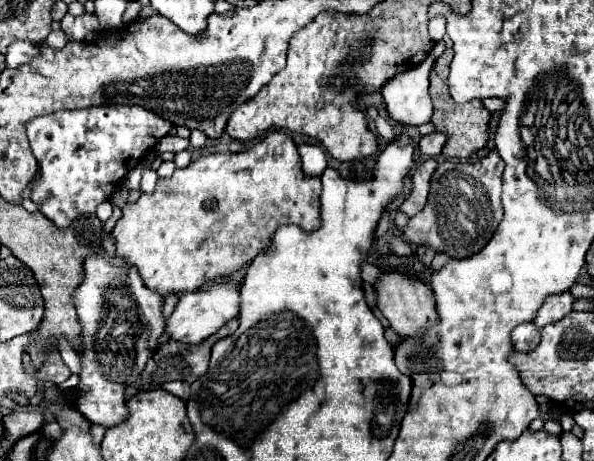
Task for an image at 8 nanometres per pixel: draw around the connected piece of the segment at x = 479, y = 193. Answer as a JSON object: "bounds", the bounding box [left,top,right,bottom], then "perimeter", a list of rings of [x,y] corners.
{"bounds":[403,149,503,259],"perimeter":[[[495,149],[473,163],[459,163],[459,161],[439,163],[439,167],[431,177],[431,191],[427,205],[423,211],[419,211],[407,221],[403,237],[409,243],[431,245],[435,251],[443,251],[449,257],[457,259],[481,251],[495,233],[503,217],[501,173],[503,173],[503,159]]]}

